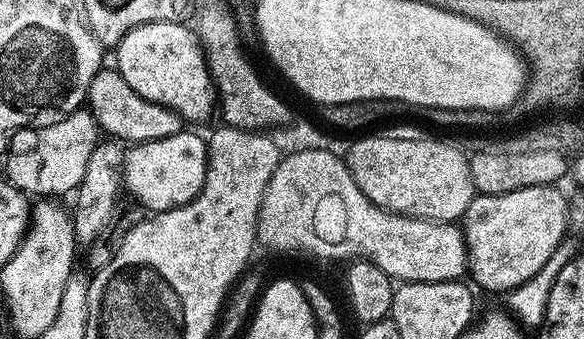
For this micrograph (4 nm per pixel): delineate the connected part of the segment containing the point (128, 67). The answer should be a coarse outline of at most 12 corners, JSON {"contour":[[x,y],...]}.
{"contour":[[183,22],[143,24],[117,45],[142,100],[199,124],[217,89]]}

